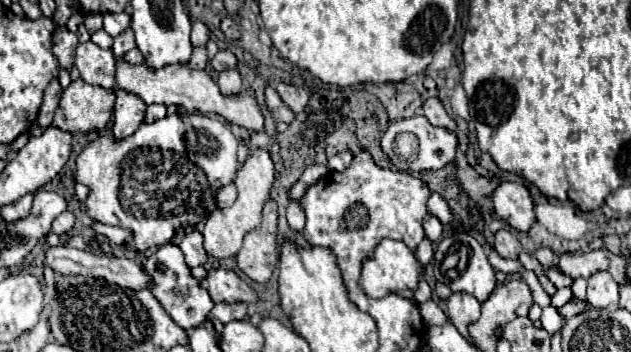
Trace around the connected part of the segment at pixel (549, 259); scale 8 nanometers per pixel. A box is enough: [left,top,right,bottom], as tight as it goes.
[534,248,558,268]

